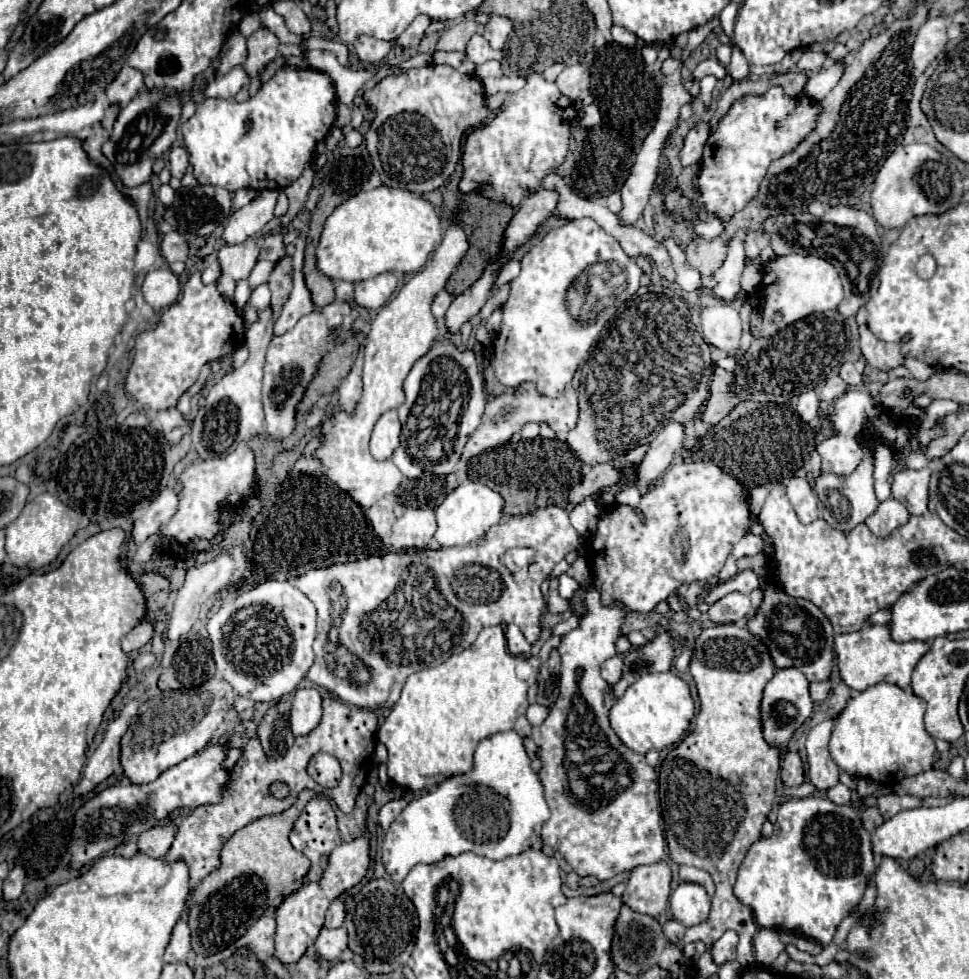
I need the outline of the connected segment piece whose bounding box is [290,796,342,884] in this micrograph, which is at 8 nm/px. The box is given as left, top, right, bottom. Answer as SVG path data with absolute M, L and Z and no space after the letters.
M314 796L302 810L302 814L298 816L298 820L294 822L294 828L290 832L290 844L300 850L302 854L306 854L312 862L310 866L310 872L302 878L302 884L308 884L308 882L318 882L322 878L322 872L326 870L328 866L328 856L330 852L340 844L340 834L338 834L338 828L336 828L336 814L334 814L334 808L330 804L328 798L324 796Z

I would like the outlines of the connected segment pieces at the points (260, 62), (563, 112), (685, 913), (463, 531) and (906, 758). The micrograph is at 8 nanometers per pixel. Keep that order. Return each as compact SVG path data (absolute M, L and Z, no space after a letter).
M258 28L246 42L248 42L248 58L242 68L250 78L256 78L258 72L262 72L264 66L276 56L300 56L302 54L300 46L280 44L278 38L266 28Z
M540 72L526 78L522 90L510 94L500 114L466 136L462 166L464 176L458 184L460 192L478 192L494 202L506 202L516 208L524 196L540 188L542 180L556 172L566 160L570 148L570 124L576 120L576 102L568 100L556 86Z
M678 884L670 894L670 910L684 926L696 926L708 918L711 899L700 884Z
M478 482L460 484L450 494L446 494L442 504L436 508L436 520L438 520L438 530L434 534L436 542L440 546L468 546L476 542L490 526L500 522L502 506L504 506L502 496L490 490L488 486Z
M880 682L850 698L834 720L830 756L840 770L854 778L870 778L882 786L896 786L902 778L926 772L938 760L934 738L924 728L926 702L912 690Z

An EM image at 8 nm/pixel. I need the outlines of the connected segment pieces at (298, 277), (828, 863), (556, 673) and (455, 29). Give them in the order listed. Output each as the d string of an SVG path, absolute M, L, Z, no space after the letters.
M300 232L298 238L294 240L294 256L292 256L292 266L294 266L294 278L292 278L292 290L288 300L282 306L282 312L274 324L274 334L284 334L290 330L302 316L310 314L314 306L310 306L310 292L306 290L306 284L302 282L302 258L304 258L304 240L306 234Z
M818 796L786 800L778 810L778 826L780 832L762 836L746 852L734 884L734 896L752 910L758 926L796 930L814 938L822 946L828 946L834 938L836 926L856 908L866 882L876 870L870 850L870 834L850 806L838 806L828 798Z
M552 650L550 658L542 664L538 674L538 704L550 708L556 702L560 694L558 682L560 682L560 656L558 650Z
M462 20L462 22L456 22L454 26L450 26L448 30L444 30L442 38L438 40L438 46L436 50L456 50L456 52L464 52L468 40L472 38L472 34L478 32L478 22L474 20Z

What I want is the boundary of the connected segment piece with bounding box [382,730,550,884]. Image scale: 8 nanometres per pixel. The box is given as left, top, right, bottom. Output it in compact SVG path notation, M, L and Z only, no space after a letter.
M498 732L482 740L474 752L474 770L468 774L446 778L428 794L414 798L402 814L392 822L382 844L382 862L394 884L400 884L412 866L436 864L446 856L458 856L462 852L474 852L490 860L504 860L528 850L540 838L542 824L550 818L550 810L544 798L544 788L538 774L530 766L530 758L524 750L522 738L514 732Z

